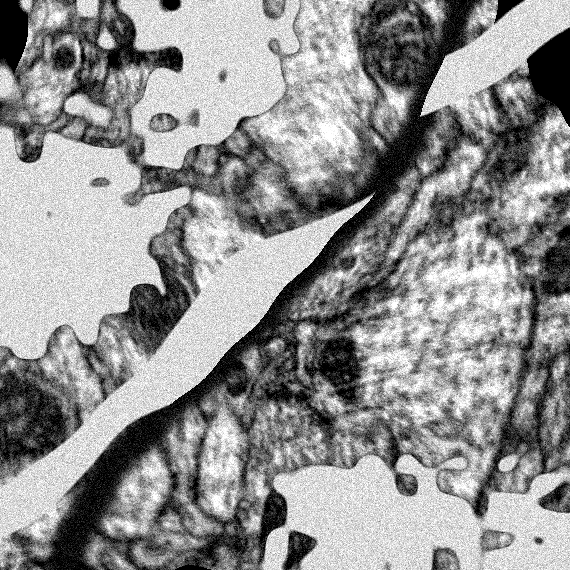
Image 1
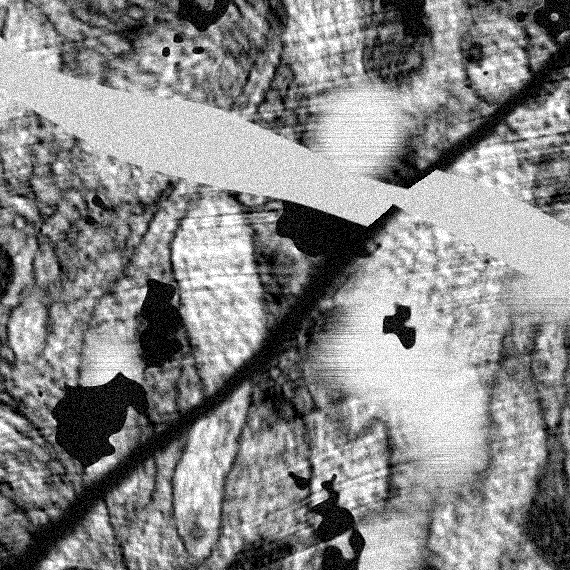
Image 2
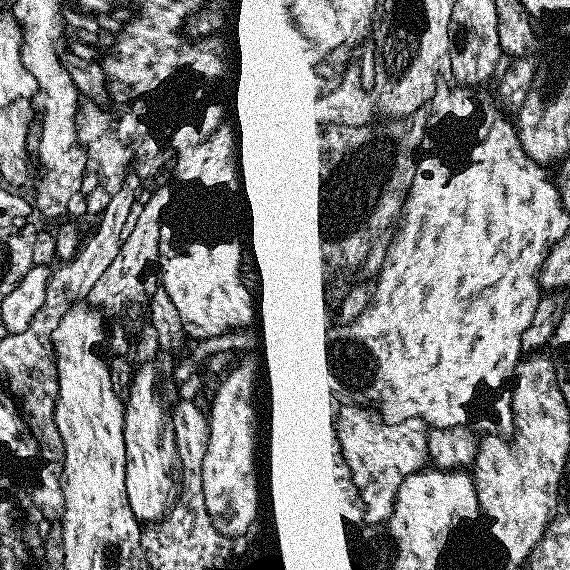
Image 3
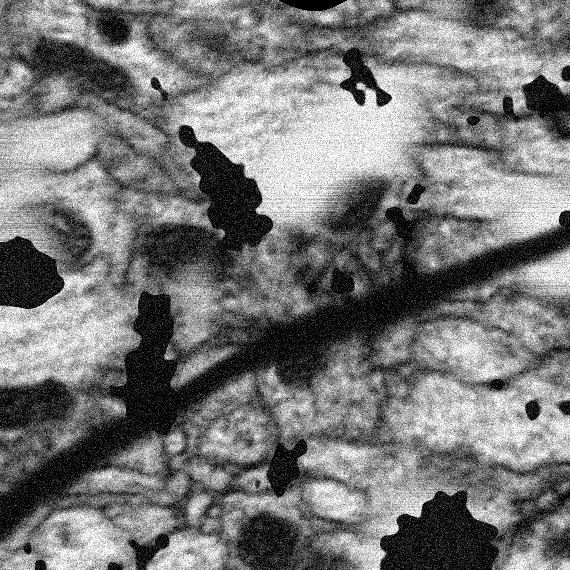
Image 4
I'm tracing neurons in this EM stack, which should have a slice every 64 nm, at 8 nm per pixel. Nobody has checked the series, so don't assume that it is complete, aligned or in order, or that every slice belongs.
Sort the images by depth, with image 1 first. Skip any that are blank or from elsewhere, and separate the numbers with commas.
1, 4, 2, 3

